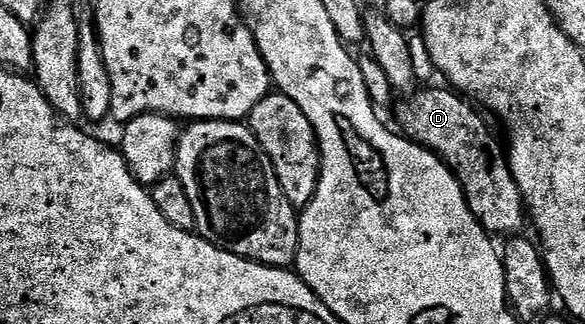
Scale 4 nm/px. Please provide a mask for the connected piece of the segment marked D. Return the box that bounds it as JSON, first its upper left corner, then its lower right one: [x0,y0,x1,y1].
[400,87,527,234]

